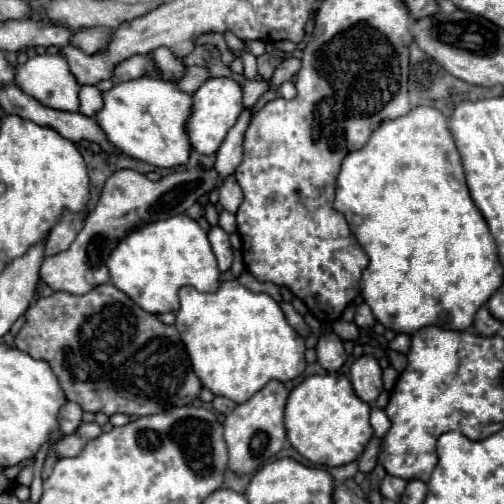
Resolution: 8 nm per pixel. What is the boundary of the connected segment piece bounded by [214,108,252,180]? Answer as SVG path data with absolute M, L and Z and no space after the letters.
M244 108L244 112L238 116L238 122L230 128L228 136L224 138L224 142L220 144L220 148L216 152L214 168L222 180L228 178L230 174L234 174L238 164L242 162L242 142L244 142L244 132L250 124L250 118L252 118L252 110Z

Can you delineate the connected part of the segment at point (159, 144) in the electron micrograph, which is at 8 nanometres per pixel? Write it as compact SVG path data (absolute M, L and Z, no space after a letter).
M142 76L138 80L114 84L110 90L102 92L102 98L104 106L96 112L94 120L102 126L110 144L122 154L158 168L174 168L188 162L190 144L184 126L192 110L190 94L162 78Z

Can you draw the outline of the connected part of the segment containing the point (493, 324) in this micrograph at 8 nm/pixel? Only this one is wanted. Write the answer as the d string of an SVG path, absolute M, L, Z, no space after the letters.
M482 306L474 318L474 332L482 334L482 336L494 336L498 332L498 328L500 328L500 322L496 318L492 318L492 314L488 312L486 306Z

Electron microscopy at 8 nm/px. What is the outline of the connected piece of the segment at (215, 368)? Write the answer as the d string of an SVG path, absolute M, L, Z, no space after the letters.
M228 280L222 282L220 288L212 294L198 292L192 286L182 286L178 296L180 308L176 310L174 326L180 332L186 352L190 354L192 350L190 362L194 366L194 374L214 396L226 396L236 404L240 404L250 400L258 390L262 390L266 382L270 380L288 382L304 372L306 368L304 338L294 332L294 328L286 322L280 306L268 294L264 292L254 294L248 288L244 288L238 280Z

